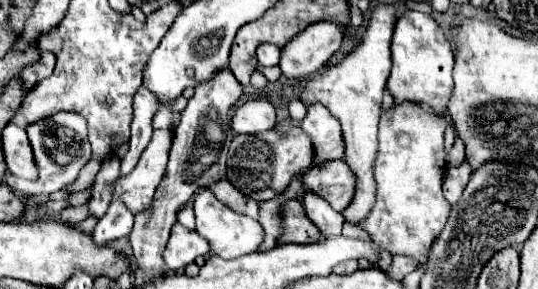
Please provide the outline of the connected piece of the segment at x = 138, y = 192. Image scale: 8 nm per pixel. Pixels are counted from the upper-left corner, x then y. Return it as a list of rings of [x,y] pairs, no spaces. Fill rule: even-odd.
[[[154,131],[150,145],[144,149],[138,165],[128,173],[120,175],[120,179],[112,185],[112,197],[124,201],[130,213],[140,213],[152,205],[154,191],[162,181],[168,151],[172,145],[172,133]]]

